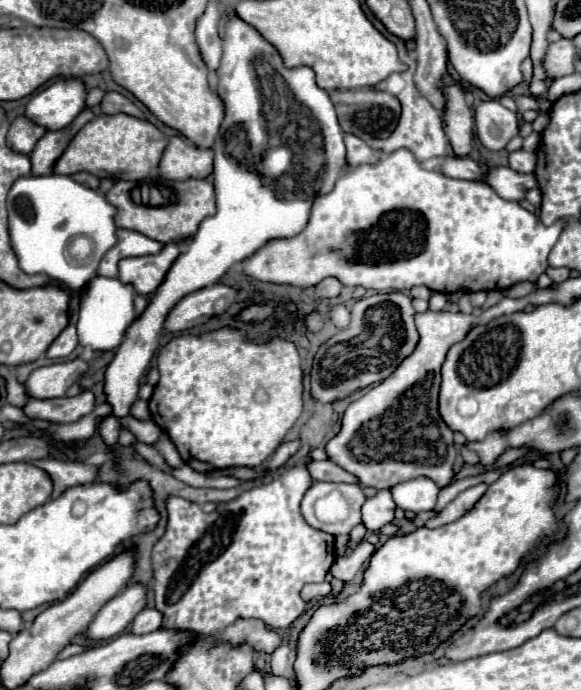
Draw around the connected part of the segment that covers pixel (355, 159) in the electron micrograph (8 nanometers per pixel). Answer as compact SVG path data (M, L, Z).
M344 135L344 143L346 143L346 161L350 167L364 163L370 165L370 161L378 161L378 153L370 149L362 139L354 135Z

